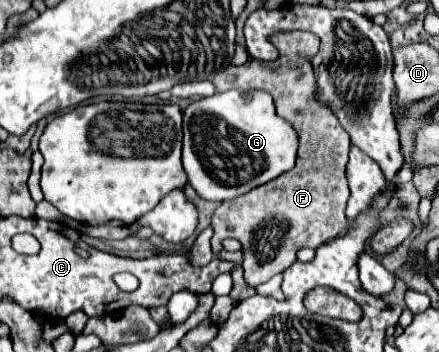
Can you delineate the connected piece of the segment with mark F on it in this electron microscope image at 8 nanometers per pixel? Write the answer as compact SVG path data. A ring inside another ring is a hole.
M307 31L279 33L273 37L273 43L277 43L281 51L277 61L251 59L241 67L231 65L213 77L217 87L229 85L243 91L269 91L275 101L277 115L289 121L299 135L297 163L291 171L251 189L245 197L221 203L211 219L213 235L229 235L241 241L245 281L251 287L257 287L273 275L289 269L297 261L297 251L301 247L317 249L343 233L349 225L345 215L349 199L349 187L345 181L349 135L333 111L317 99L317 79L309 65L309 57L319 49L317 35Z

